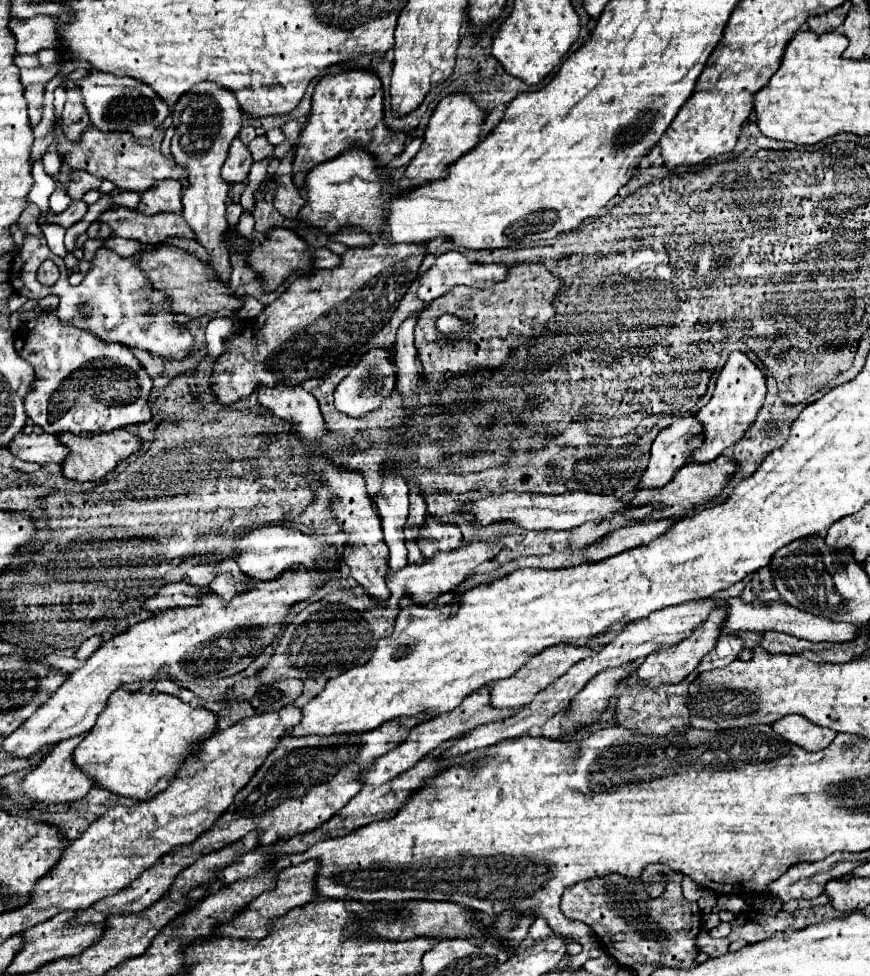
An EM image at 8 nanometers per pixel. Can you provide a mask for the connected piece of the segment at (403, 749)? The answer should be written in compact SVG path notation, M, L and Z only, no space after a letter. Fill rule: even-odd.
M483 687L483 691L477 691L477 693L471 693L469 697L465 697L465 701L461 701L461 705L449 713L441 713L429 721L423 721L421 725L417 725L415 729L411 729L409 737L405 743L397 745L393 751L389 751L387 755L379 757L375 761L375 765L365 771L361 775L361 783L363 785L383 785L387 781L391 781L393 777L397 777L399 773L411 769L417 761L421 761L423 757L427 757L437 745L441 745L443 741L449 741L451 737L457 737L459 733L467 733L479 725L487 725L487 723L493 723L493 721L501 721L501 719L507 719L507 717L513 717L519 709L497 709L491 705L491 699L489 699L489 687Z

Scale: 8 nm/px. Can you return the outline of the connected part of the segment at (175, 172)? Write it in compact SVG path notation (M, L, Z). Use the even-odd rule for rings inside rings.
M57 125L55 141L59 145L59 155L65 157L65 163L71 169L83 169L99 179L109 179L123 191L145 193L159 179L187 181L187 171L181 165L177 165L173 157L165 157L161 153L161 141L163 141L161 127L147 139L131 139L131 141L125 139L125 133L101 133L99 129L91 129L89 133L87 127L87 131L81 137L81 143L69 145L69 141L65 141L65 135L61 133L61 125Z

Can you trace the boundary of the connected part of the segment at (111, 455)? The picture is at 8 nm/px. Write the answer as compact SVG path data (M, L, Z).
M117 429L117 433L105 433L105 435L93 435L93 437L73 437L67 433L61 437L61 443L69 449L69 457L63 463L63 475L69 479L75 479L79 483L85 481L101 481L107 473L111 473L123 459L131 457L143 447L143 441L135 435L131 435L125 429Z

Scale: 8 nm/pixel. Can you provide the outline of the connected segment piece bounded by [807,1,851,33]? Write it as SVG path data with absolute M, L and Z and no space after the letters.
M843 3L841 7L829 11L829 13L823 13L823 15L817 15L817 17L809 17L807 19L807 25L813 33L829 33L829 31L835 31L837 27L843 25L847 13L851 9L851 3Z

